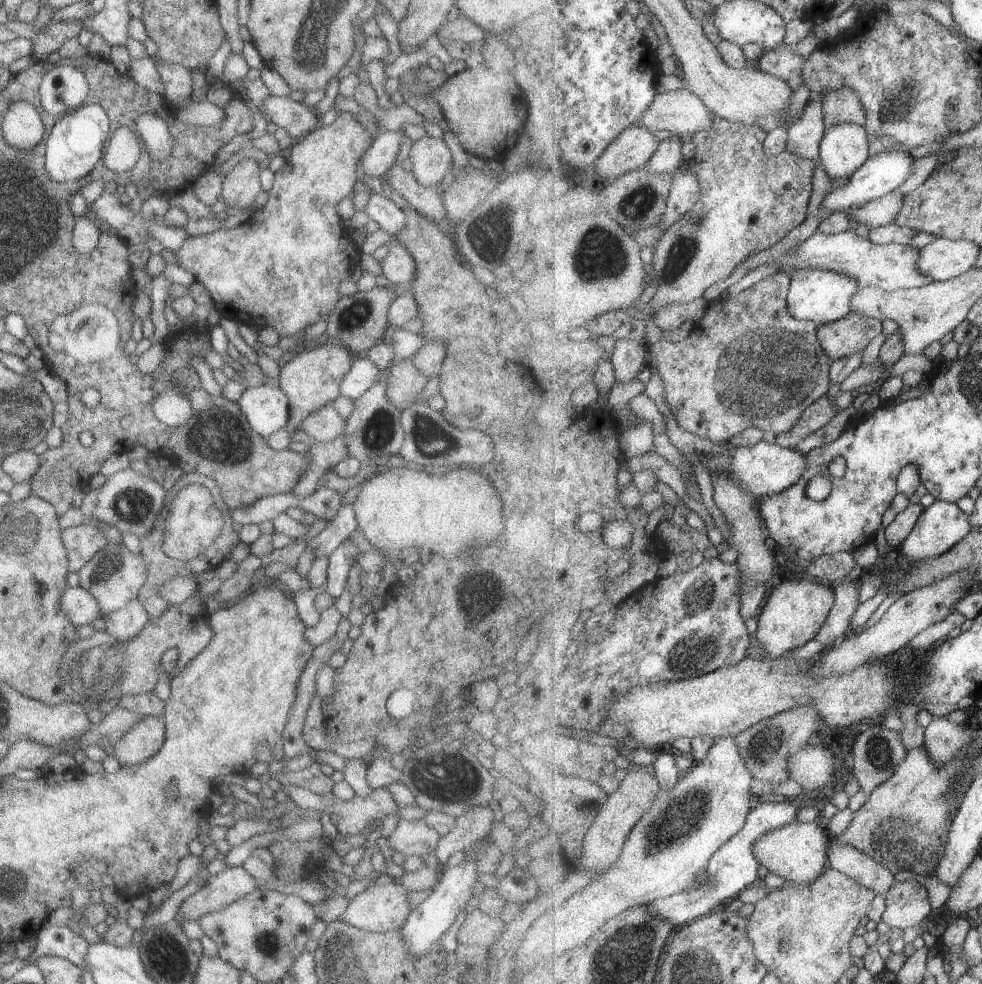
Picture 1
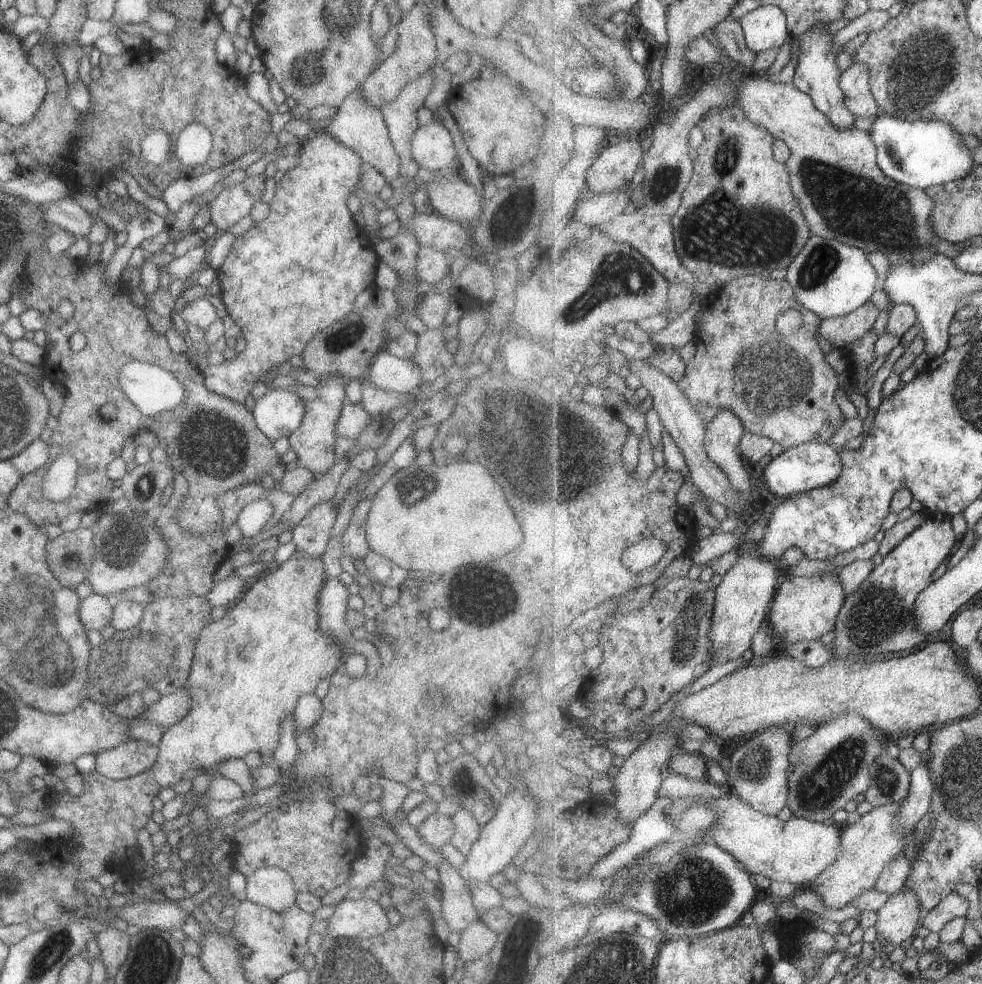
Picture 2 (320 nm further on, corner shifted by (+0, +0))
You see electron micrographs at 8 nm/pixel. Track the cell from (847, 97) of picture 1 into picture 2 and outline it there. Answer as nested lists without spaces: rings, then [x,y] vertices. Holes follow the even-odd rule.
[[[857,62],[851,68],[842,71],[840,76],[846,105],[857,118],[876,118],[880,114],[870,78],[870,66],[867,63]]]

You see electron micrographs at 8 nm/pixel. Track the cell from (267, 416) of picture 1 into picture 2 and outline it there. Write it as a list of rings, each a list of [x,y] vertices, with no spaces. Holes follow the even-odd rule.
[[[267,389],[250,408],[255,426],[270,441],[288,437],[302,421],[304,404],[293,391]]]

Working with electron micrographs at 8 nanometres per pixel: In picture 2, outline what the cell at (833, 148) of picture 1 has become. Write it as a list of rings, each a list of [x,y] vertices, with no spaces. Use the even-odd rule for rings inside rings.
[[[816,24],[799,37],[800,53],[793,85],[811,95],[815,106],[823,111],[840,129],[854,126],[857,117],[846,105],[843,89],[840,85],[841,67],[837,64],[838,52],[835,50],[834,36],[827,30],[827,25]]]

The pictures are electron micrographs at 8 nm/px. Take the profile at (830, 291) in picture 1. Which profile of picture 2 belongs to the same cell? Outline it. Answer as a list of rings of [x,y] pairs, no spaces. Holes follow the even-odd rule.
[[[812,235],[806,248],[786,269],[786,279],[794,287],[798,301],[823,320],[852,313],[869,301],[880,287],[877,270],[873,268],[867,252],[819,235]]]

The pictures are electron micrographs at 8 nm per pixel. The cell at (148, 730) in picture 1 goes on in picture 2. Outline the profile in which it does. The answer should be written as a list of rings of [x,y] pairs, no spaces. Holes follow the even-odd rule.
[[[129,738],[94,755],[94,771],[113,780],[132,777],[155,762],[157,751],[155,745]]]

